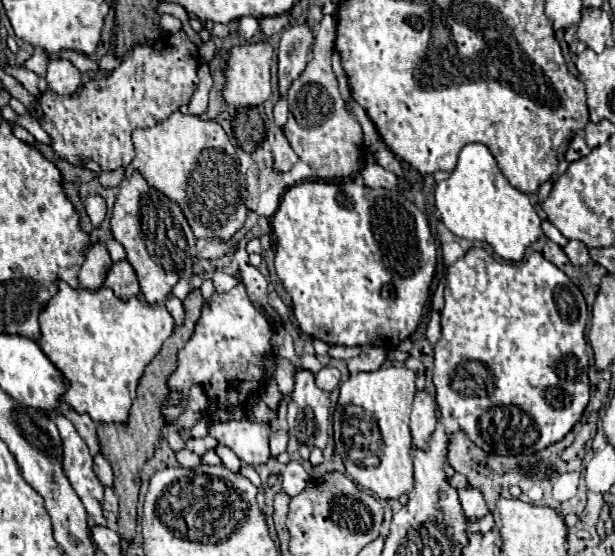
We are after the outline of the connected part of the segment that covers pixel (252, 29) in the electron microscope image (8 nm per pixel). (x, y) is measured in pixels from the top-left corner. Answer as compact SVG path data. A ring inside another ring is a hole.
M246 16L246 18L240 18L240 20L238 20L238 34L240 34L240 38L250 40L250 38L254 38L254 34L256 34L258 30L260 30L260 24L258 24L258 20L252 18L252 16Z

